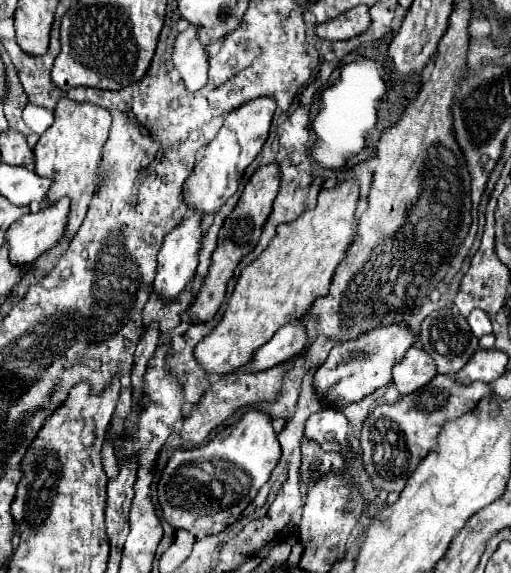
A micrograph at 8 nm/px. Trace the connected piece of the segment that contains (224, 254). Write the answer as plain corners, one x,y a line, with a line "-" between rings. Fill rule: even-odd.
276,162
272,164
266,164
266,166
260,166
254,176
250,178
250,182
246,184
234,212
230,214
230,218
226,218
220,234
218,234
218,248
214,250
212,254
212,266
208,270
208,276
206,276
206,282
202,284
200,292
198,292
198,298
192,302
192,306
186,310
186,316
184,320
190,320
190,322
208,322
214,318
214,314
218,312
218,308
222,306
224,298
226,298
226,288
228,288
228,282
232,280
234,276
234,270
238,266
238,262
258,244
258,238
260,238
260,232
262,232
262,226
272,210
272,202
278,194
278,186
280,186
280,166

